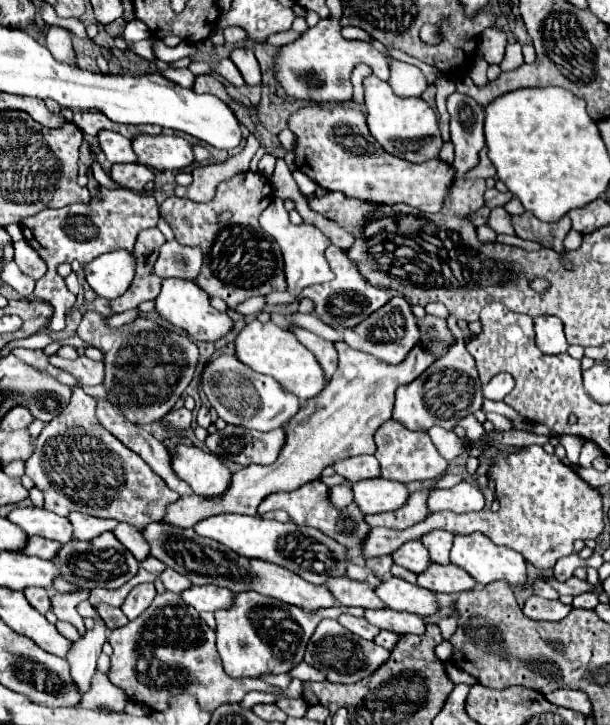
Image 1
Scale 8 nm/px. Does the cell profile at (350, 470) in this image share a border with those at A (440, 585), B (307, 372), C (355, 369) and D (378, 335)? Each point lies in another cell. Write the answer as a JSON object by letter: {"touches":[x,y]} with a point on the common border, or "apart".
{"A":"apart","B":"apart","C":{"touches":[351,457]},"D":"apart"}

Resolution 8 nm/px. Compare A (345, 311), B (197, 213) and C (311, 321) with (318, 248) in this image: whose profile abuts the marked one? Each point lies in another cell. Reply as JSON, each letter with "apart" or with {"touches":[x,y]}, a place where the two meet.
{"A":{"touches":[329,267]},"B":{"touches":[275,241]},"C":"apart"}

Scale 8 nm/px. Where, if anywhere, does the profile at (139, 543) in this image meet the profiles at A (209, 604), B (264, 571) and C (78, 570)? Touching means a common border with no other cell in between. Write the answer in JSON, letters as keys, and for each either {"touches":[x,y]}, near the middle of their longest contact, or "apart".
{"A":"apart","B":{"touches":[147,541]},"C":{"touches":[124,546]}}

